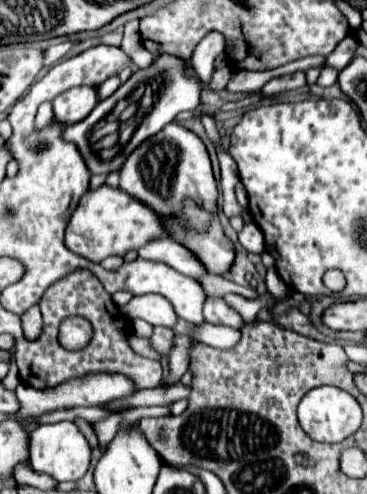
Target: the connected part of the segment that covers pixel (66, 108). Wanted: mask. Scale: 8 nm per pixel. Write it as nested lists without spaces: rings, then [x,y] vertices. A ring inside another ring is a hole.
[[[76,86],[70,88],[53,100],[53,111],[56,120],[60,120],[62,124],[72,124],[72,122],[80,122],[84,120],[92,108],[96,106],[96,94],[94,88],[90,86]]]

